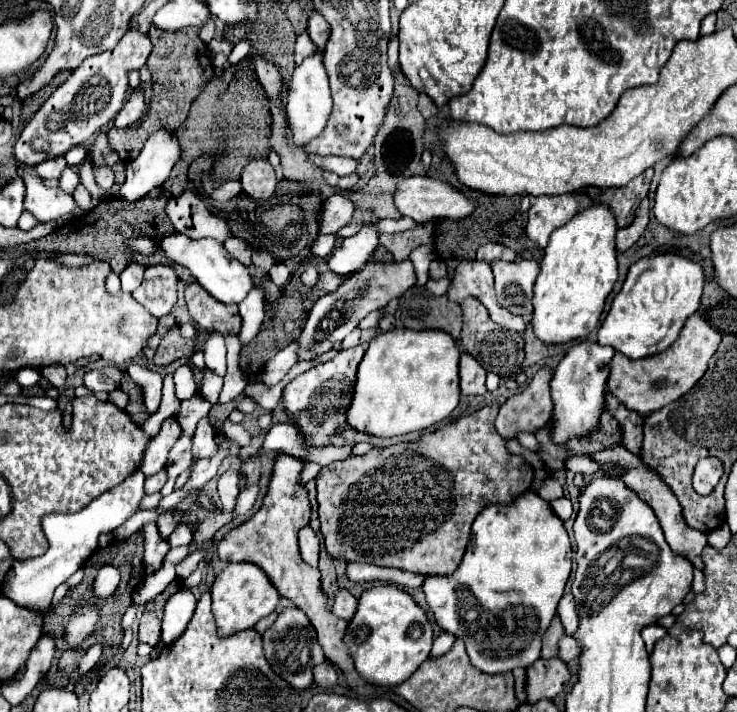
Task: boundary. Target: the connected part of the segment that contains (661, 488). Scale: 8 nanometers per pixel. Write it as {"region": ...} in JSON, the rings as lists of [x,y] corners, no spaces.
{"region":[[[613,447],[613,449],[607,449],[607,451],[599,451],[599,453],[591,455],[591,459],[599,461],[603,465],[607,465],[607,463],[619,463],[623,469],[613,471],[611,475],[623,475],[623,481],[627,485],[631,485],[653,507],[653,511],[655,511],[655,515],[659,519],[659,525],[661,525],[661,529],[665,533],[665,541],[669,543],[669,547],[673,547],[675,553],[685,555],[693,563],[693,567],[697,567],[701,571],[705,569],[703,559],[701,559],[701,551],[707,547],[707,535],[701,533],[701,531],[697,531],[697,529],[691,529],[685,523],[685,519],[681,515],[681,505],[677,503],[677,497],[673,495],[673,491],[669,491],[669,487],[663,483],[663,479],[655,471],[651,471],[645,463],[641,463],[641,459],[637,455],[633,455],[625,447]]]}

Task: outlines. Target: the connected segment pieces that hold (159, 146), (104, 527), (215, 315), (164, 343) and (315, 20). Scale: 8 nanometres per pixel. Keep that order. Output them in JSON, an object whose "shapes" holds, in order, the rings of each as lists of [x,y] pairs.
{"shapes":[[[[165,129],[155,131],[147,139],[139,157],[127,163],[127,181],[115,197],[133,203],[145,197],[151,189],[161,187],[163,181],[169,177],[173,165],[177,163],[179,155],[181,147],[173,133]]],[[[137,469],[133,475],[129,475],[121,485],[111,489],[109,493],[97,497],[93,503],[89,503],[85,509],[79,513],[71,515],[59,515],[59,513],[49,513],[41,519],[43,533],[49,541],[49,551],[41,557],[27,559],[27,561],[15,561],[9,573],[5,575],[5,581],[1,585],[1,595],[9,597],[21,607],[33,609],[33,611],[45,611],[51,605],[53,591],[67,581],[87,559],[89,555],[97,549],[97,537],[107,531],[115,531],[121,523],[125,523],[133,513],[139,509],[141,497],[145,497],[143,491],[145,475]]],[[[191,283],[185,289],[185,301],[189,307],[191,317],[195,319],[199,331],[197,331],[197,343],[199,349],[205,343],[205,335],[209,331],[217,331],[221,335],[239,333],[241,329],[241,317],[237,305],[225,305],[217,303],[199,283]]],[[[175,325],[163,339],[161,339],[161,345],[155,353],[155,359],[153,363],[155,365],[169,365],[177,359],[189,359],[193,355],[193,339],[185,339],[181,333],[179,333],[179,325]]],[[[313,13],[311,17],[309,17],[309,35],[311,35],[311,41],[317,45],[317,49],[319,51],[323,51],[325,49],[325,43],[327,43],[327,39],[329,39],[329,31],[331,31],[331,27],[329,27],[329,23],[325,21],[325,17],[321,15],[321,13]]]]}

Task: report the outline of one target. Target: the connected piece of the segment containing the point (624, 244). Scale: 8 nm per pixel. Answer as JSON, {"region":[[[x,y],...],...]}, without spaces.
{"region":[[[643,199],[633,223],[629,227],[617,231],[617,251],[629,249],[643,235],[647,223],[649,223],[649,199]]]}

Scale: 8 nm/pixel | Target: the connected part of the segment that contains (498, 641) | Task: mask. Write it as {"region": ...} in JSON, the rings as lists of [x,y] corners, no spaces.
{"region":[[[527,491],[511,505],[489,505],[475,517],[461,565],[453,575],[427,577],[423,583],[425,599],[439,627],[465,641],[471,663],[479,671],[495,675],[527,667],[539,659],[541,635],[547,631],[557,611],[557,603],[563,597],[571,573],[571,553],[571,539],[563,521],[553,515],[545,499]]]}

